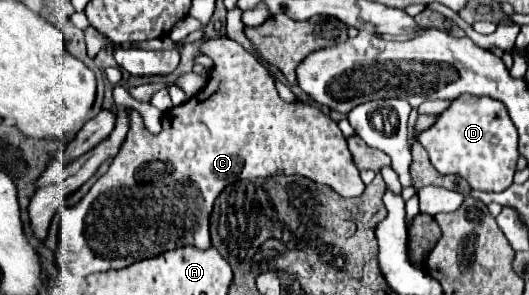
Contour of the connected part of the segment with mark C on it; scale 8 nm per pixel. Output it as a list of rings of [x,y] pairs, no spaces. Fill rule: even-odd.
[[[222,38],[222,44],[214,44],[214,56],[210,58],[214,60],[214,68],[208,84],[194,98],[166,112],[160,134],[150,134],[144,130],[140,112],[130,112],[130,134],[112,160],[108,172],[76,206],[64,206],[60,210],[60,248],[56,256],[62,268],[88,276],[110,268],[126,268],[138,260],[154,258],[174,248],[210,248],[208,228],[214,200],[222,188],[234,184],[236,180],[268,178],[274,174],[300,174],[318,184],[330,186],[344,198],[354,198],[364,192],[366,186],[346,146],[346,138],[330,116],[304,102],[284,102],[276,92],[276,80],[270,76],[268,68],[230,38]]]

